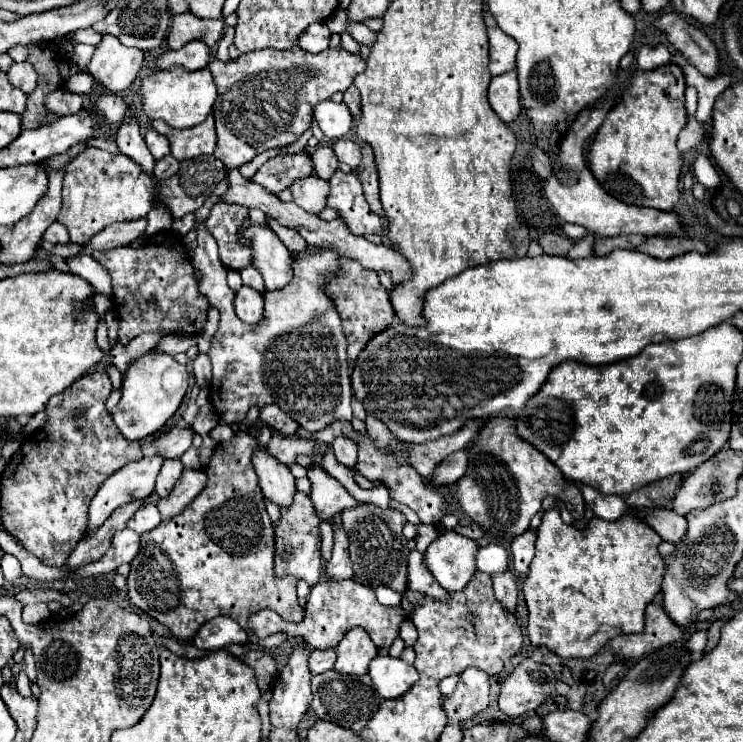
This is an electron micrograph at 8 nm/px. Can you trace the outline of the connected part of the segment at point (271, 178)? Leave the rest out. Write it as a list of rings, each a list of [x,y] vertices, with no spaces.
[[[304,153],[282,155],[282,157],[274,157],[268,163],[264,163],[255,173],[252,181],[262,185],[266,191],[274,195],[280,195],[296,179],[308,177],[312,169],[314,169],[314,163]]]

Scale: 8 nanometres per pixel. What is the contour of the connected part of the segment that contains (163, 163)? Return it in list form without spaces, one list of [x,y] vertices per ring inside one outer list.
[[[172,155],[162,157],[160,161],[156,161],[154,165],[154,177],[156,179],[168,179],[178,171],[178,161]]]

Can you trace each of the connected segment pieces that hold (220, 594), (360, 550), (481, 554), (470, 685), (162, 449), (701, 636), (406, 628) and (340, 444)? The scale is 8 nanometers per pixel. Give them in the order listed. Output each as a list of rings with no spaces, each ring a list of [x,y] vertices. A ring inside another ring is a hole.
[[[244,431],[236,433],[230,441],[218,443],[210,465],[204,469],[208,475],[206,489],[172,519],[164,519],[156,529],[140,537],[140,553],[130,563],[128,597],[146,615],[166,625],[170,633],[182,641],[192,639],[196,631],[218,615],[230,615],[234,621],[248,629],[248,617],[260,609],[272,609],[282,619],[300,623],[304,607],[296,597],[296,579],[274,575],[274,531],[272,521],[264,507],[264,497],[252,467],[252,453],[258,447],[256,439]]]
[[[358,503],[352,509],[344,509],[340,513],[342,529],[350,541],[350,559],[354,565],[354,573],[366,577],[370,587],[386,585],[394,591],[406,591],[406,567],[408,567],[408,541],[402,535],[406,525],[406,517],[396,509],[380,509],[374,503]]]
[[[488,543],[486,547],[480,547],[476,553],[476,567],[488,575],[494,575],[494,573],[500,573],[502,569],[508,569],[506,549],[496,543]]]
[[[466,669],[456,689],[450,695],[442,695],[442,709],[450,723],[462,723],[470,717],[476,717],[488,707],[490,695],[490,677],[480,669]]]
[[[172,427],[170,431],[162,433],[156,441],[146,443],[144,455],[152,457],[152,455],[160,455],[164,459],[176,459],[180,457],[186,449],[192,447],[192,429],[180,429],[180,427]]]
[[[696,631],[690,635],[690,639],[686,641],[686,649],[690,653],[702,653],[706,649],[706,631]]]
[[[406,619],[406,621],[402,623],[400,637],[402,637],[402,641],[406,643],[406,647],[414,647],[414,643],[416,643],[416,639],[418,639],[418,633],[416,633],[416,629],[414,629],[414,623],[412,623],[410,619]]]
[[[336,437],[334,443],[332,443],[332,449],[334,449],[334,455],[336,455],[338,463],[342,463],[342,465],[346,465],[350,469],[356,465],[358,447],[354,445],[352,439],[348,439],[348,437]]]

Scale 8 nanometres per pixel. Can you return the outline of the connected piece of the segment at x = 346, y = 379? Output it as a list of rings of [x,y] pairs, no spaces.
[[[204,223],[198,225],[198,247],[192,257],[192,265],[200,269],[200,293],[210,301],[210,305],[218,305],[220,309],[220,327],[212,339],[210,359],[212,359],[212,383],[210,383],[210,403],[216,409],[222,423],[236,423],[246,417],[250,405],[278,405],[282,411],[296,417],[306,431],[320,431],[334,419],[352,419],[352,387],[350,387],[350,373],[346,365],[346,337],[340,327],[340,317],[332,305],[332,301],[324,295],[322,285],[326,283],[328,269],[338,269],[338,253],[332,249],[318,249],[312,251],[310,247],[298,253],[294,261],[294,279],[280,291],[266,293],[266,307],[264,317],[260,323],[246,325],[236,317],[234,311],[234,291],[226,283],[226,267],[218,257],[216,239],[210,235]]]

